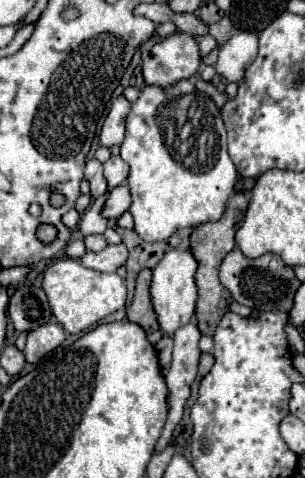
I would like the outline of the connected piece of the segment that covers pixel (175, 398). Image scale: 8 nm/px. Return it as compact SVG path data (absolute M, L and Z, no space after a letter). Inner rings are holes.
M191 320L187 326L175 332L173 362L165 376L167 388L169 388L169 416L161 432L161 438L157 442L157 448L155 448L157 452L161 452L169 444L171 434L183 416L183 406L189 398L189 386L197 376L197 364L201 358L199 338L201 338L201 332L197 330L195 320Z

